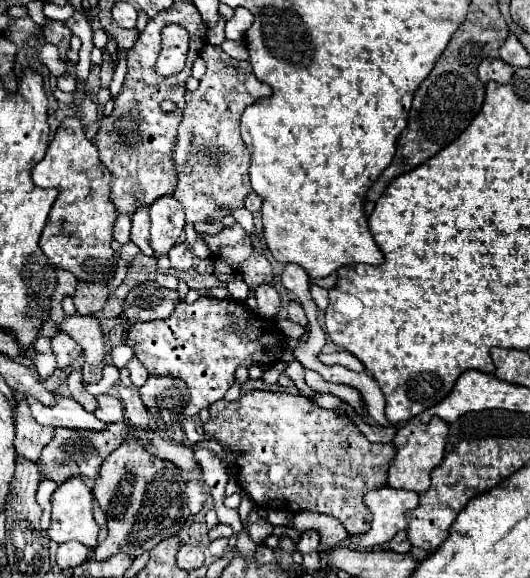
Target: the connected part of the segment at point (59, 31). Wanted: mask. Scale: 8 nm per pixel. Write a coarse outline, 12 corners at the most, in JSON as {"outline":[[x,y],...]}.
{"outline":[[46,19],[40,27],[42,39],[58,49],[68,61],[70,31],[62,21]]}

